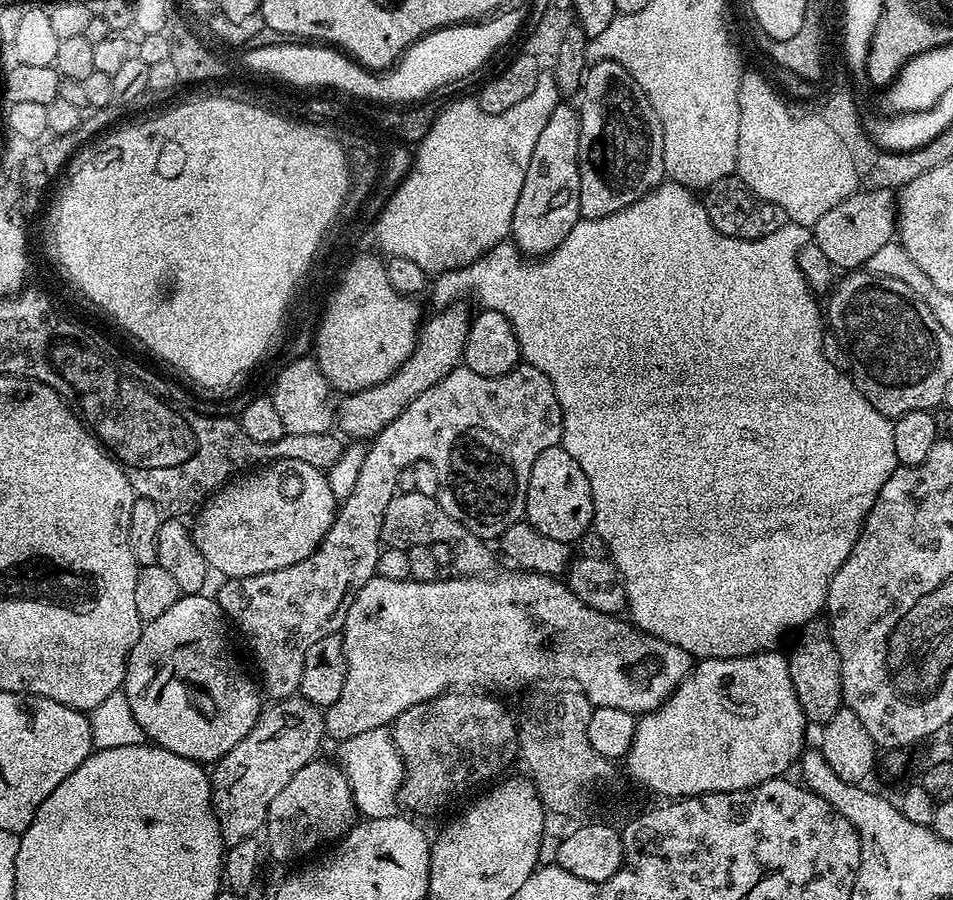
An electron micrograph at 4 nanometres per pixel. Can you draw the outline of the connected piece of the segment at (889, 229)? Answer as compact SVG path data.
M869 187L828 210L812 227L812 240L823 256L846 272L865 267L868 260L898 232L898 200L891 188Z

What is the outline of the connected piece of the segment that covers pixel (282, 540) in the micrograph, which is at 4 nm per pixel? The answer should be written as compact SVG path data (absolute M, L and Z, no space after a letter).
M273 460L239 478L229 479L227 484L213 492L195 513L192 537L213 573L221 572L224 578L253 576L282 570L306 559L330 530L337 511L338 497L330 490L327 475L321 469L306 462Z

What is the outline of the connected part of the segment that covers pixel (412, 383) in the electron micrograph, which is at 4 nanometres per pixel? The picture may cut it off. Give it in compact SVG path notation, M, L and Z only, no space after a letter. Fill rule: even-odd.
M464 302L450 304L447 308L439 309L435 313L437 316L430 320L425 319L418 334L416 349L412 351L410 358L402 364L399 371L386 382L363 388L361 392L347 393L341 399L344 401L341 404L339 401L335 405L334 424L345 437L353 436L356 439L353 441L364 442L377 436L382 429L390 426L390 422L394 422L394 418L398 418L398 414L402 414L402 410L406 410L406 406L410 406L410 402L414 402L414 398L418 398L418 394L426 394L430 386L438 386L438 382L442 382L446 374L461 367L466 334L470 334L473 317L473 313L468 312L466 305L467 303Z

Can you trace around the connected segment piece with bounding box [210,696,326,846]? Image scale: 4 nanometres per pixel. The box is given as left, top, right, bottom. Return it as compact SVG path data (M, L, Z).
M301 696L288 697L275 701L265 707L260 714L254 729L246 734L246 738L230 750L229 754L216 761L210 772L212 781L213 808L219 820L219 832L226 846L237 845L246 837L257 835L265 827L270 802L285 788L286 783L302 768L313 760L325 739L323 711L316 704L310 703Z

